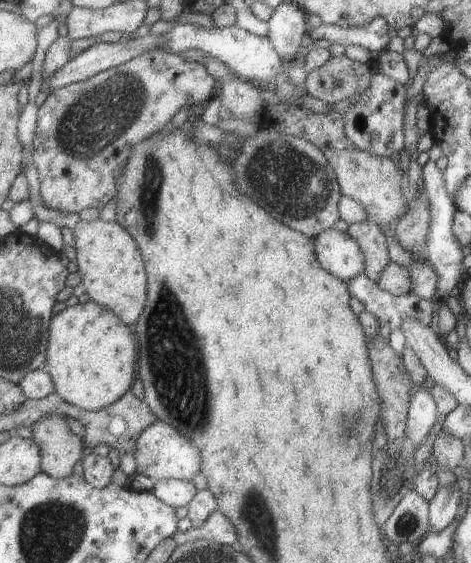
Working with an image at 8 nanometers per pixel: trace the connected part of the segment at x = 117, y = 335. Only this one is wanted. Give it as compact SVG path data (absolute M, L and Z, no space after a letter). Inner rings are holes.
M93 300L69 306L55 314L50 321L47 343L47 370L53 378L55 393L71 405L82 410L100 410L115 403L132 389L137 378L137 345L131 329L107 307Z

